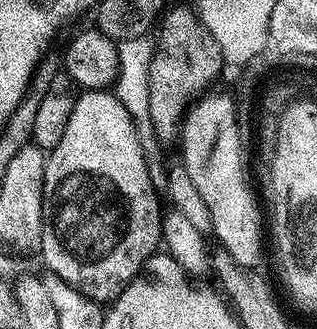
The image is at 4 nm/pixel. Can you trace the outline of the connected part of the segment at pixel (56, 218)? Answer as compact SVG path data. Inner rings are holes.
M87 90L79 95L77 102L73 106L73 114L69 117L69 123L65 126L65 135L61 142L57 142L55 148L50 149L45 166L45 182L43 183L43 233L38 251L43 252L43 260L46 271L52 272L57 278L61 278L69 286L73 286L81 294L85 294L91 300L100 302L110 302L116 300L143 271L145 262L150 256L156 255L163 239L163 218L164 213L159 212L159 196L155 193L155 184L151 181L151 172L147 169L147 156L145 145L139 140L139 135L135 129L135 124L129 118L129 110L121 106L121 102L116 98L111 90Z

